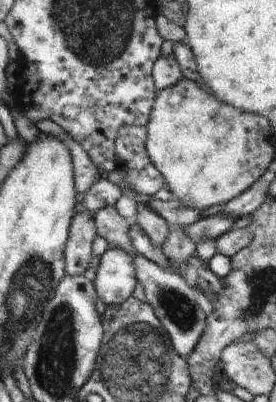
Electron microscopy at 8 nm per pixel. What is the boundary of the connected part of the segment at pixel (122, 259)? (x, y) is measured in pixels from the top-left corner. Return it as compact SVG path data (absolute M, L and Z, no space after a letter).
M109 248L101 256L96 274L92 284L97 297L107 306L125 302L138 283L133 256L121 248Z

